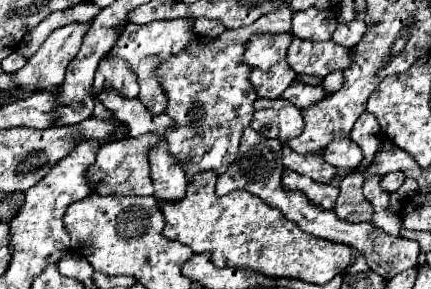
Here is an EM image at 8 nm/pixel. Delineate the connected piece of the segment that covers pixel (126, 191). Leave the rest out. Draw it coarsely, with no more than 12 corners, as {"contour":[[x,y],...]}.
{"contour":[[155,134],[107,142],[87,172],[99,194],[151,196]]}

